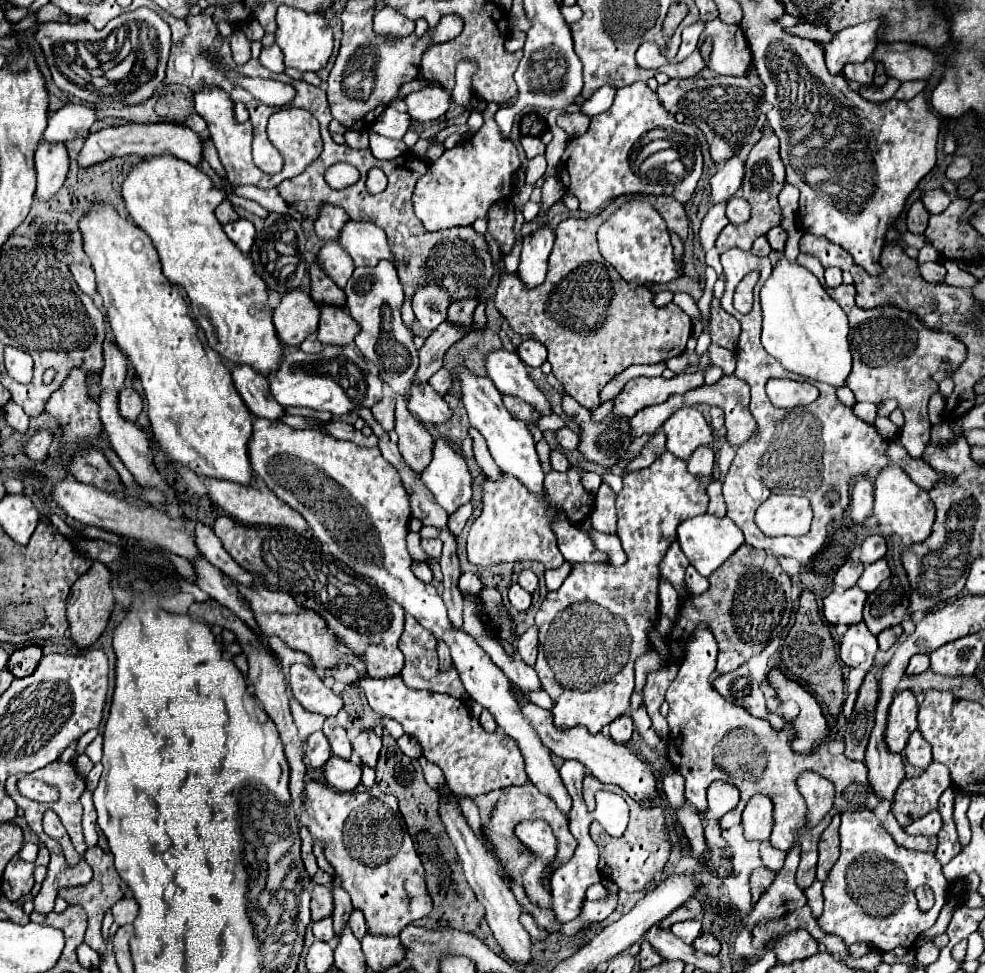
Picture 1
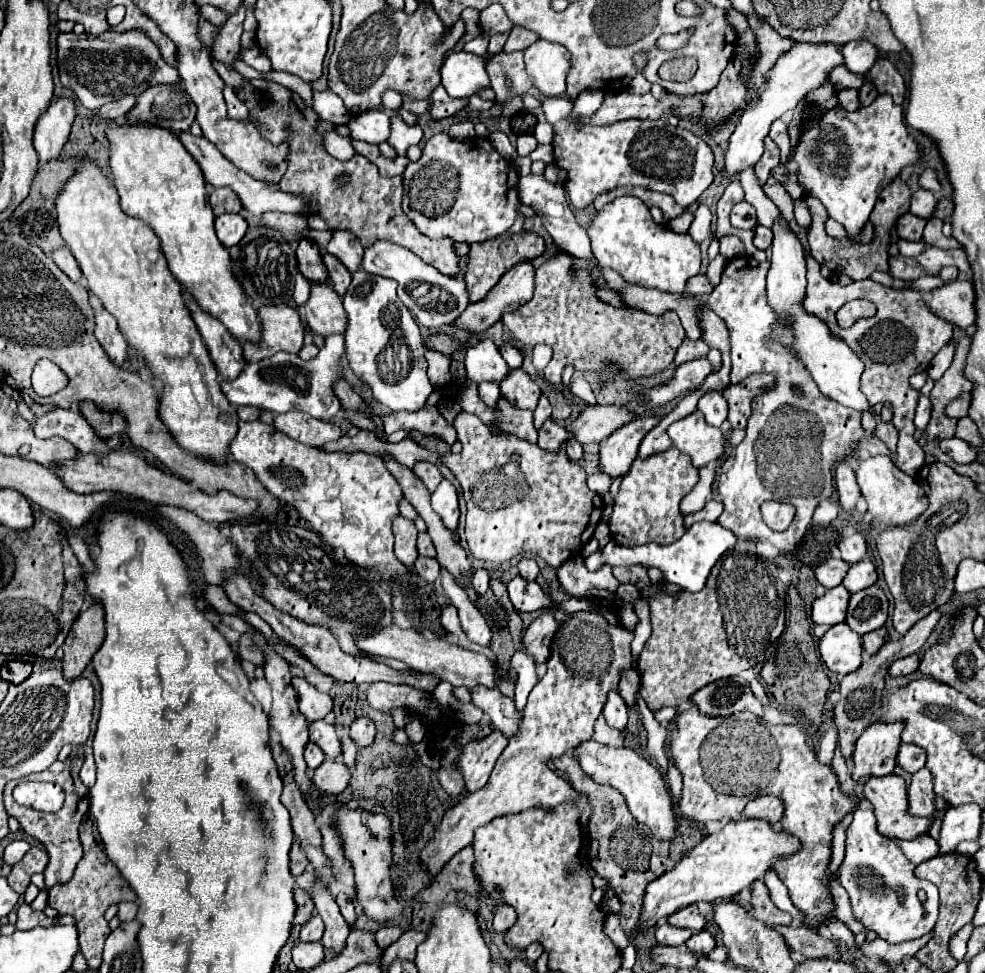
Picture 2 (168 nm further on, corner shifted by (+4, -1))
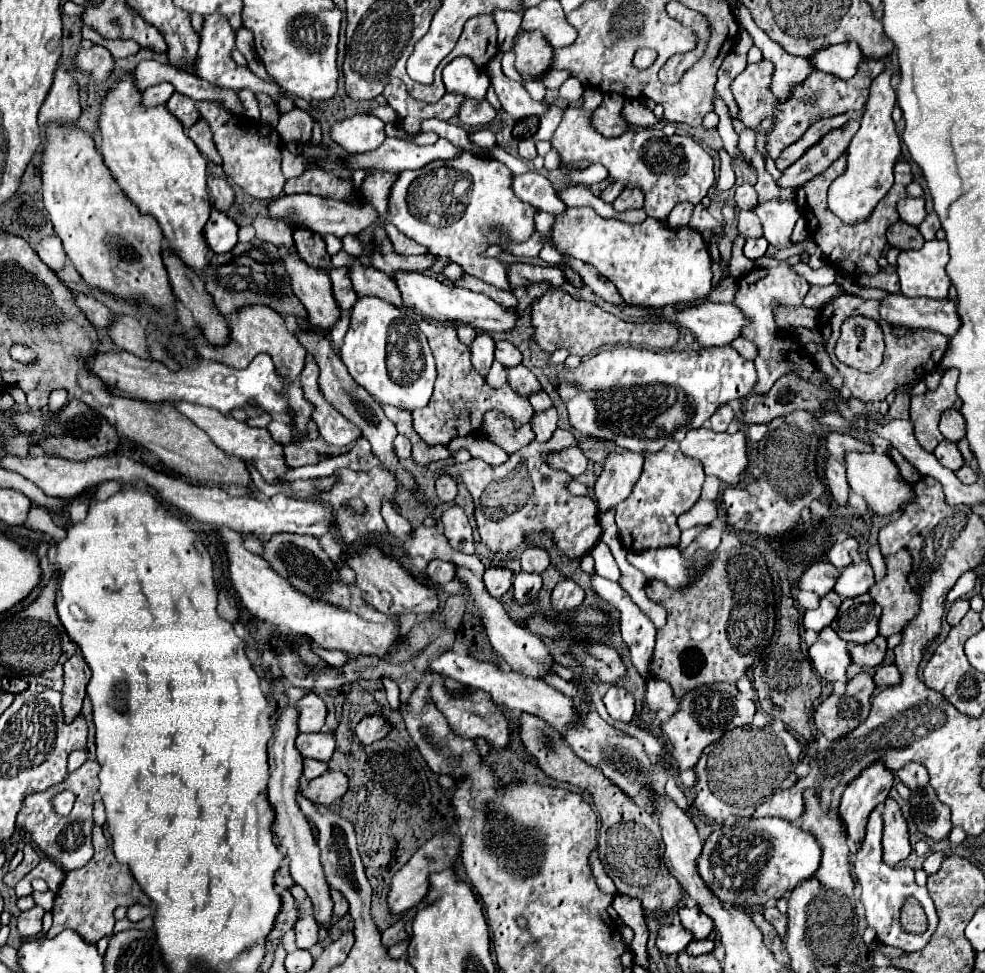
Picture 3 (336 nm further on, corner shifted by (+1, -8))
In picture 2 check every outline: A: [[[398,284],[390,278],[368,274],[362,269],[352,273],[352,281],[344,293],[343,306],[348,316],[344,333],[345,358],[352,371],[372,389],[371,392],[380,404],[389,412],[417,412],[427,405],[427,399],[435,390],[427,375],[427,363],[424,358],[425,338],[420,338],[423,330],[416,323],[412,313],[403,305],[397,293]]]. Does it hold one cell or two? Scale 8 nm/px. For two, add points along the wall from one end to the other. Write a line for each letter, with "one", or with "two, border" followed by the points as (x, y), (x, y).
A: one

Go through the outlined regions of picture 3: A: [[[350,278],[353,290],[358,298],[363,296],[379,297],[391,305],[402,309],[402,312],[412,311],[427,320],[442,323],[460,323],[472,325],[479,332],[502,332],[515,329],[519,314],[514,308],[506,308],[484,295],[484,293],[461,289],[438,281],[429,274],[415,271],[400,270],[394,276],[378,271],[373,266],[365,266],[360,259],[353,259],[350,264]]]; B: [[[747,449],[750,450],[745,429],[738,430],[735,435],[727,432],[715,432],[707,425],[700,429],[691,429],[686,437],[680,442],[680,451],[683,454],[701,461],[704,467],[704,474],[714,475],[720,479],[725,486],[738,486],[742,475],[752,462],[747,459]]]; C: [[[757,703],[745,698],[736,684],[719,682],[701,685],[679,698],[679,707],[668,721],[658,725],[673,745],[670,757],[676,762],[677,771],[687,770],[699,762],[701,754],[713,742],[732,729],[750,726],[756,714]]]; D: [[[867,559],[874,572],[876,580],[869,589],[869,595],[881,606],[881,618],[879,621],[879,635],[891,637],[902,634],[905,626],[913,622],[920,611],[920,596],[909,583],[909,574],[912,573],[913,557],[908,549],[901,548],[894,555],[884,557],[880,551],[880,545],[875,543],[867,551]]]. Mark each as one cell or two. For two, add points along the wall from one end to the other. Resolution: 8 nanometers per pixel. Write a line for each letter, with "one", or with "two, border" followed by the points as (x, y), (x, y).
A: two, border (394, 276), (393, 281), (407, 310)
B: one
C: one
D: two, border (884, 557), (884, 574), (876, 580)

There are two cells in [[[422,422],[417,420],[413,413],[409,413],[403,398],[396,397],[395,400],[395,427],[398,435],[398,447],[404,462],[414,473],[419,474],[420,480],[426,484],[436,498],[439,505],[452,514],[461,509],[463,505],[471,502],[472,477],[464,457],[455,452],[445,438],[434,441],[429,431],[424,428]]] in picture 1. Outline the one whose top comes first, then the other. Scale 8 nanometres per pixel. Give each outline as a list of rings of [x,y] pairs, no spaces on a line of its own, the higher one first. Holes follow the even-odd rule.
[[[403,398],[395,400],[395,427],[398,435],[398,447],[404,462],[414,473],[423,473],[432,462],[435,441],[432,435],[417,420],[413,413],[409,413]]]
[[[445,438],[435,441],[432,462],[419,477],[449,514],[471,502],[471,473],[464,457],[455,452]]]

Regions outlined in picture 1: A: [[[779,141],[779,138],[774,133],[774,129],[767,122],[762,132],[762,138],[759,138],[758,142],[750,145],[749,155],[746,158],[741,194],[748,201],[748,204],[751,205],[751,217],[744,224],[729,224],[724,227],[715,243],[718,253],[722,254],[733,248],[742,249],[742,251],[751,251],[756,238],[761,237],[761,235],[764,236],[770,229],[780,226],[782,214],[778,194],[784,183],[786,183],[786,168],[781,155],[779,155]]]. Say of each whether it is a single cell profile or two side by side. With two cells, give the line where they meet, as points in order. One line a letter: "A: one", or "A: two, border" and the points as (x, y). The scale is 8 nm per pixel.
A: one

